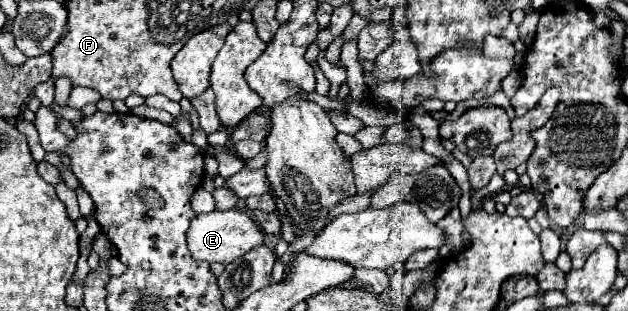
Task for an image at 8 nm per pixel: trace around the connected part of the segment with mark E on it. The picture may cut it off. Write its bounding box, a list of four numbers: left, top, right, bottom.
[187,207,263,265]

